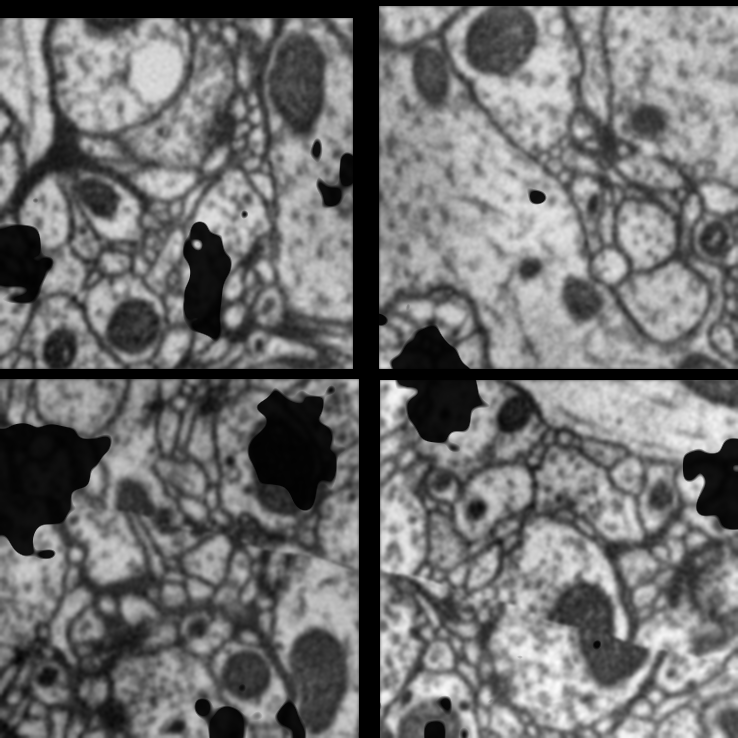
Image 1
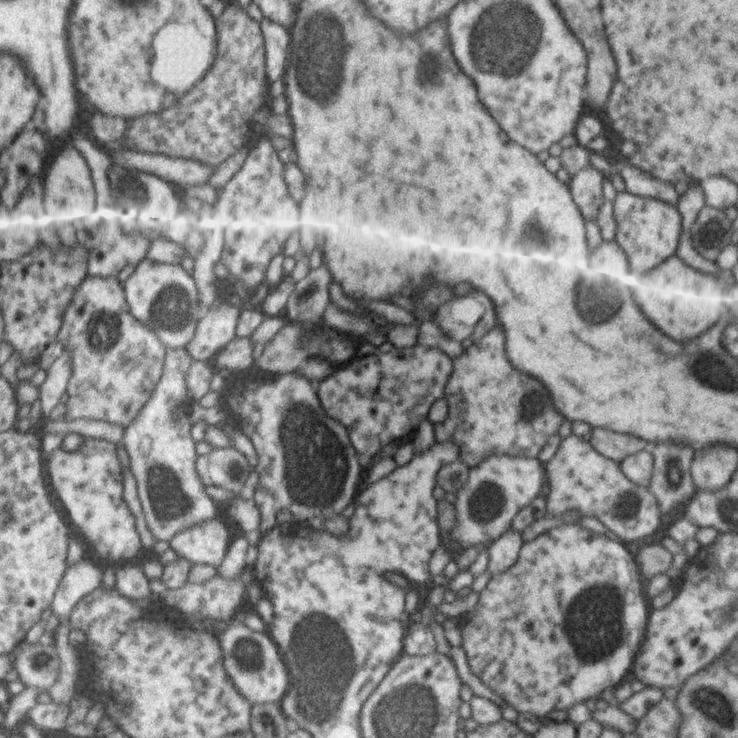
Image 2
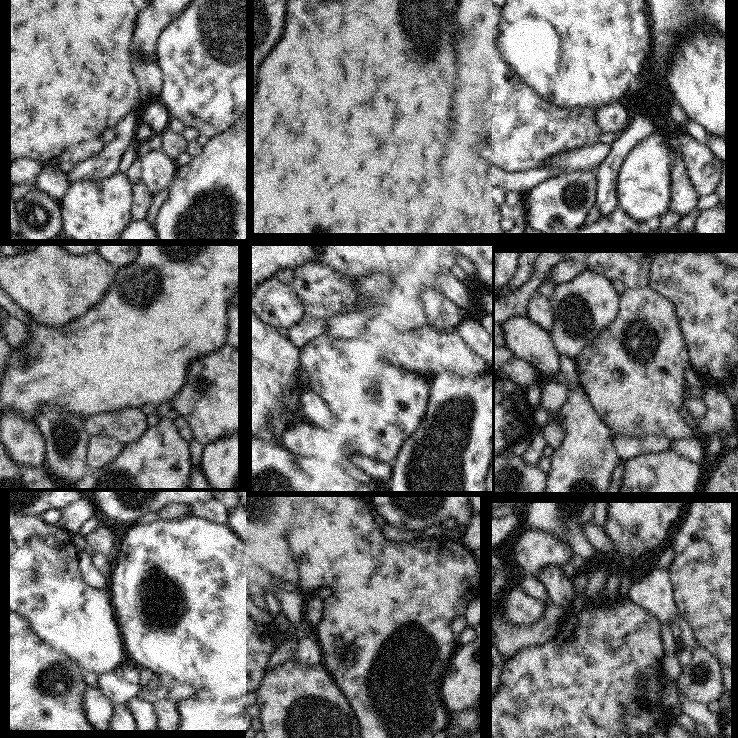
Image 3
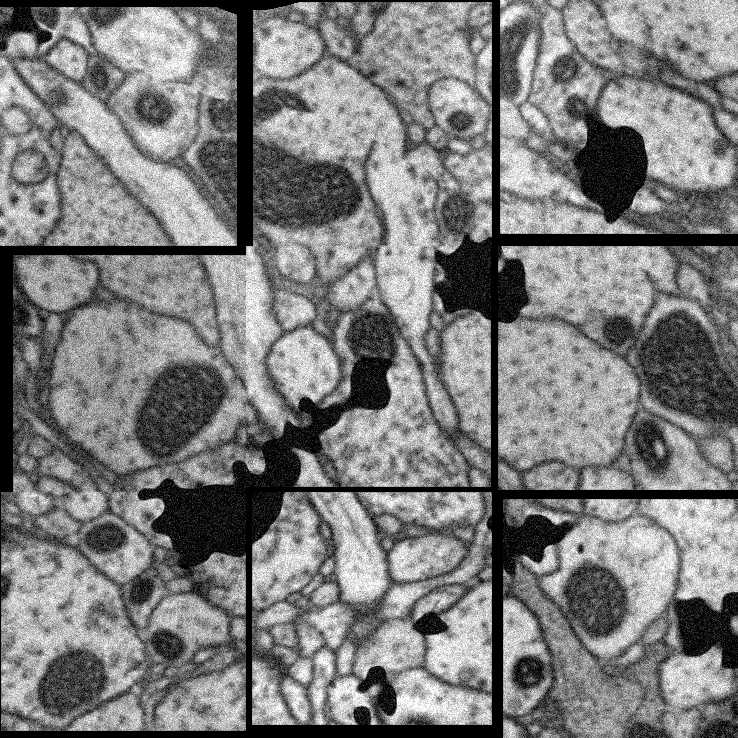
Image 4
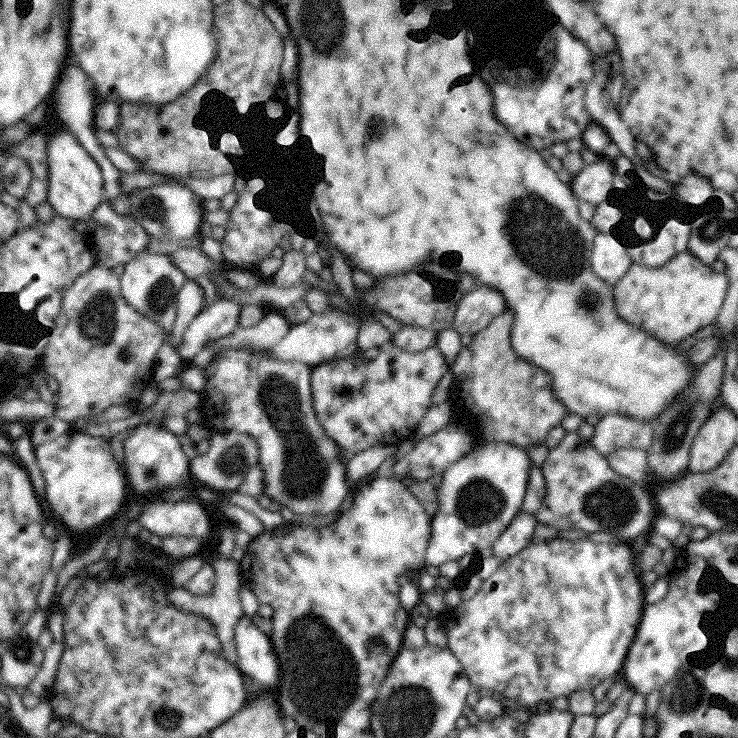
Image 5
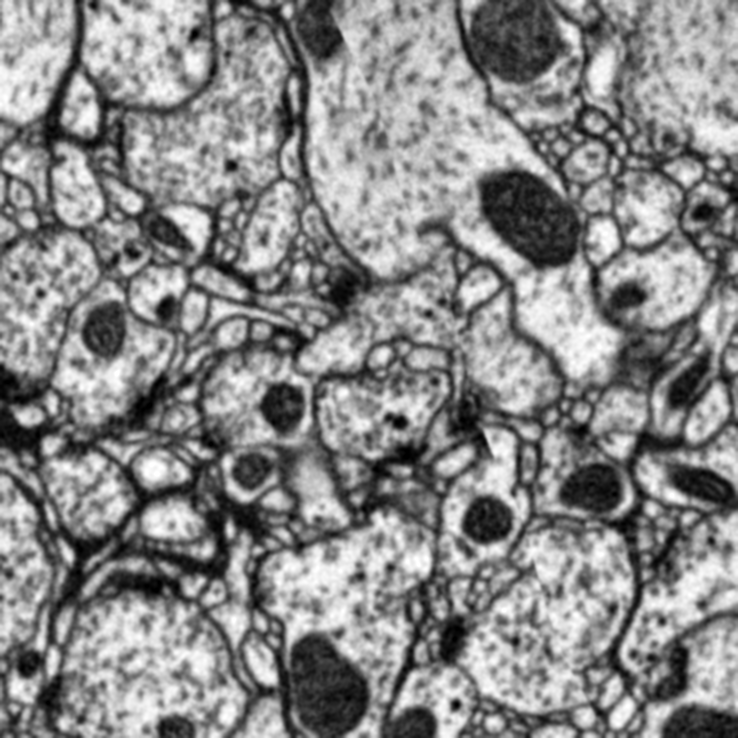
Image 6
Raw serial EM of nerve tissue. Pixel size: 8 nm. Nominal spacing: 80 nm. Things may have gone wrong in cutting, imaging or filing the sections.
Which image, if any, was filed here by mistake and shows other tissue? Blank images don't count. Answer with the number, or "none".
4

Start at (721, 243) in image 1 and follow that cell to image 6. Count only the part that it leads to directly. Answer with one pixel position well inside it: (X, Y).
(705, 201)

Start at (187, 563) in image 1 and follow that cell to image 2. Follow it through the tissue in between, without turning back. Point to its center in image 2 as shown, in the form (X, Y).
(207, 543)

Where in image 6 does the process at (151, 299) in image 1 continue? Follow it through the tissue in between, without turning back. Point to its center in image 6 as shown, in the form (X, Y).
(155, 295)

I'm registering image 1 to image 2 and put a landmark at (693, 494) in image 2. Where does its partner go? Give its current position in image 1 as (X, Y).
(679, 499)

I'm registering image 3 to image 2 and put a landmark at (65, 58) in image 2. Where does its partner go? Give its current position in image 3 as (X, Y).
(648, 54)

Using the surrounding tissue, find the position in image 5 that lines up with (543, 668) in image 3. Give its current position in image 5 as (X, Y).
(183, 649)

